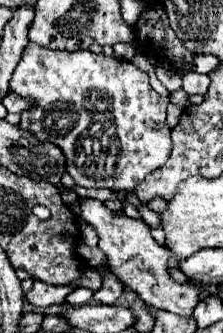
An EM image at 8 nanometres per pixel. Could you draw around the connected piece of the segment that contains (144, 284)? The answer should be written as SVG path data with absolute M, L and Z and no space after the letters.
M80 199L80 217L92 225L96 231L98 231L98 237L100 237L100 243L98 247L108 255L108 261L110 261L110 271L126 285L130 287L132 291L138 293L138 297L146 303L146 305L152 305L156 309L164 309L164 311L170 311L170 313L176 313L176 315L182 315L182 317L192 317L192 311L194 311L194 305L198 305L200 301L200 287L188 279L186 285L180 285L176 283L172 277L170 277L170 257L168 257L168 251L158 245L154 241L154 237L150 235L150 227L144 223L144 221L136 221L136 219L130 219L126 215L118 217L114 215L104 203L96 201L96 199Z

